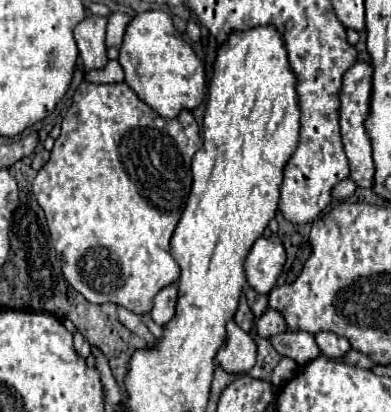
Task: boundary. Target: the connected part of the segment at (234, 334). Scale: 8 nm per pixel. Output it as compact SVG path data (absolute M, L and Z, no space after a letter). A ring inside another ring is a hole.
M235 321L227 323L227 339L217 353L217 363L227 373L247 373L257 359L257 343L251 333L243 331Z

